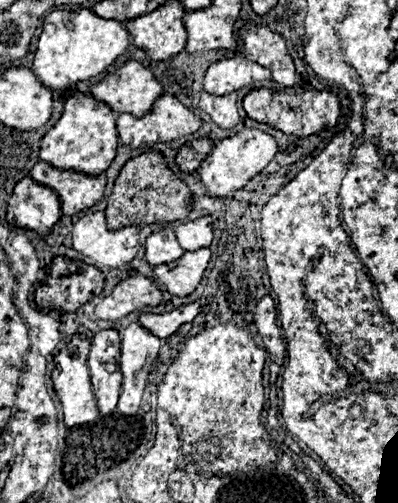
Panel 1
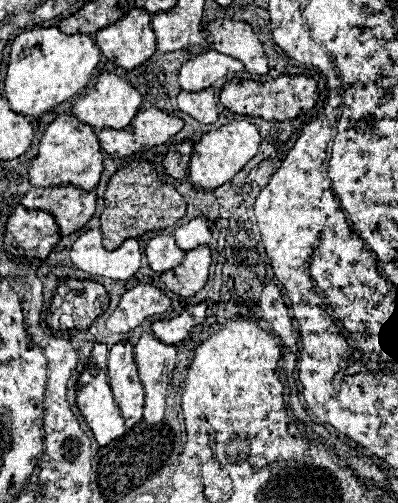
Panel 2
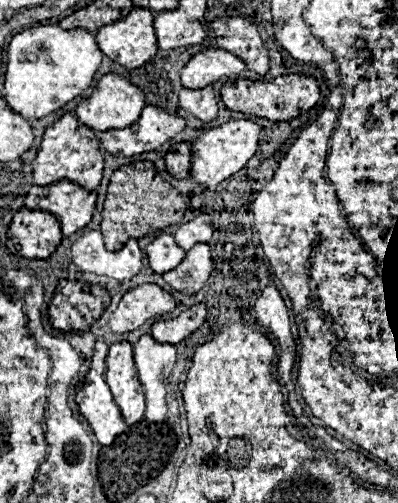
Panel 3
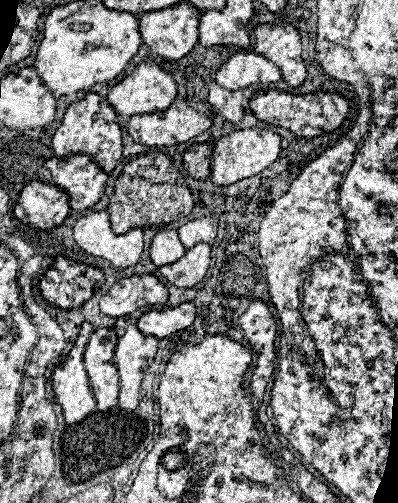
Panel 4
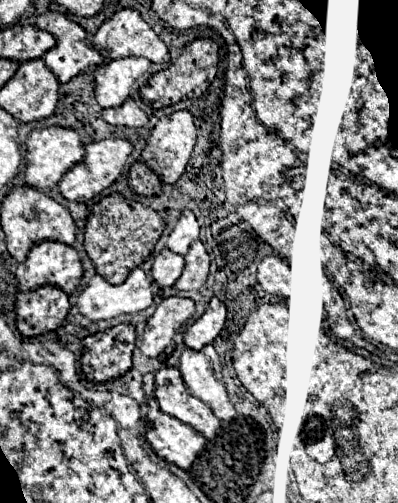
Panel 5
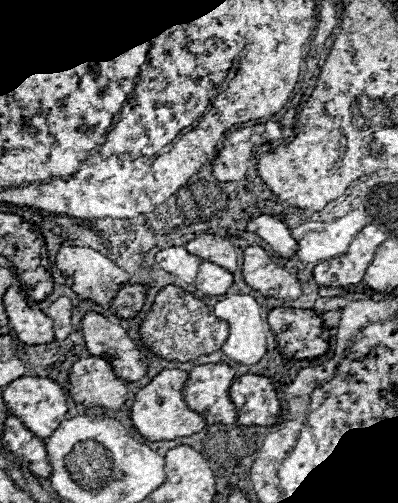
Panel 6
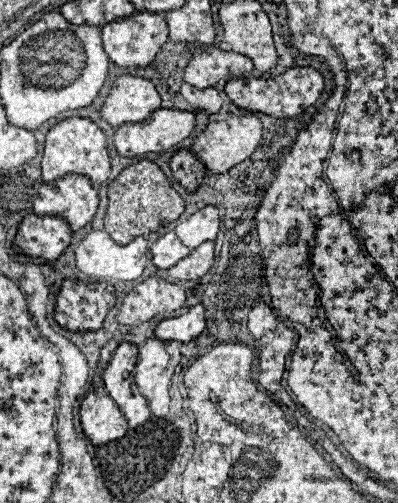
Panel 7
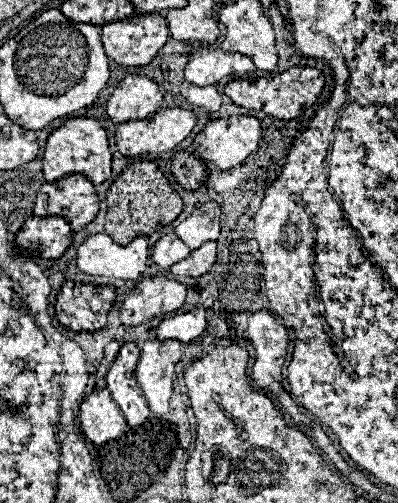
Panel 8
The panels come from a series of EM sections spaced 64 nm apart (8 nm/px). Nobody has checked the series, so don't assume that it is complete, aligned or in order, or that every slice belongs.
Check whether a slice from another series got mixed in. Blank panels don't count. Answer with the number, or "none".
none

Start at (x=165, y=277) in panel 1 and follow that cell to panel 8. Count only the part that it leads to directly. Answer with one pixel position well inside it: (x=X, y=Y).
(x=200, y=262)

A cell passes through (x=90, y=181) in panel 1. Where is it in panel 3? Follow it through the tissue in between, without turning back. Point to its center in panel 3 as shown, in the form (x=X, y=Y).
(x=74, y=207)

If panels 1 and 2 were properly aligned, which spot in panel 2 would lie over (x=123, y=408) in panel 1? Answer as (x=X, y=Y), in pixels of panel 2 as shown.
(x=148, y=418)

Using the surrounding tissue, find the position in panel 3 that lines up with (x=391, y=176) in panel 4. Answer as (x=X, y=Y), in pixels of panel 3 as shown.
(x=374, y=143)

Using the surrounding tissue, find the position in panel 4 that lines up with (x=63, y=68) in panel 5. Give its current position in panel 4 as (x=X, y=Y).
(x=213, y=32)

